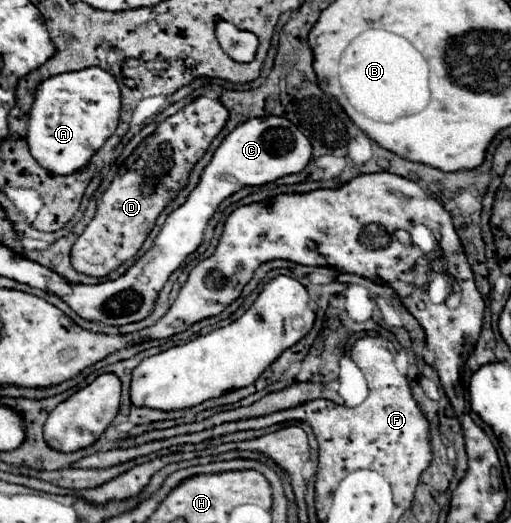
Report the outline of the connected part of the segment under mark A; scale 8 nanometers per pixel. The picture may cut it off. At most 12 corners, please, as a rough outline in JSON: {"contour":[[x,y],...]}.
{"contour":[[101,67],[43,81],[29,115],[33,158],[83,169],[121,113]]}

